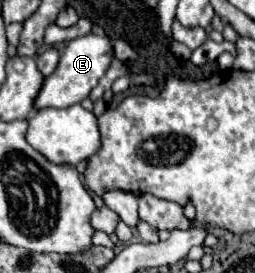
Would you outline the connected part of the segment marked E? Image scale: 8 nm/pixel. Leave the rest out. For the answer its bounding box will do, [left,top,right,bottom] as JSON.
[35,34,113,110]

